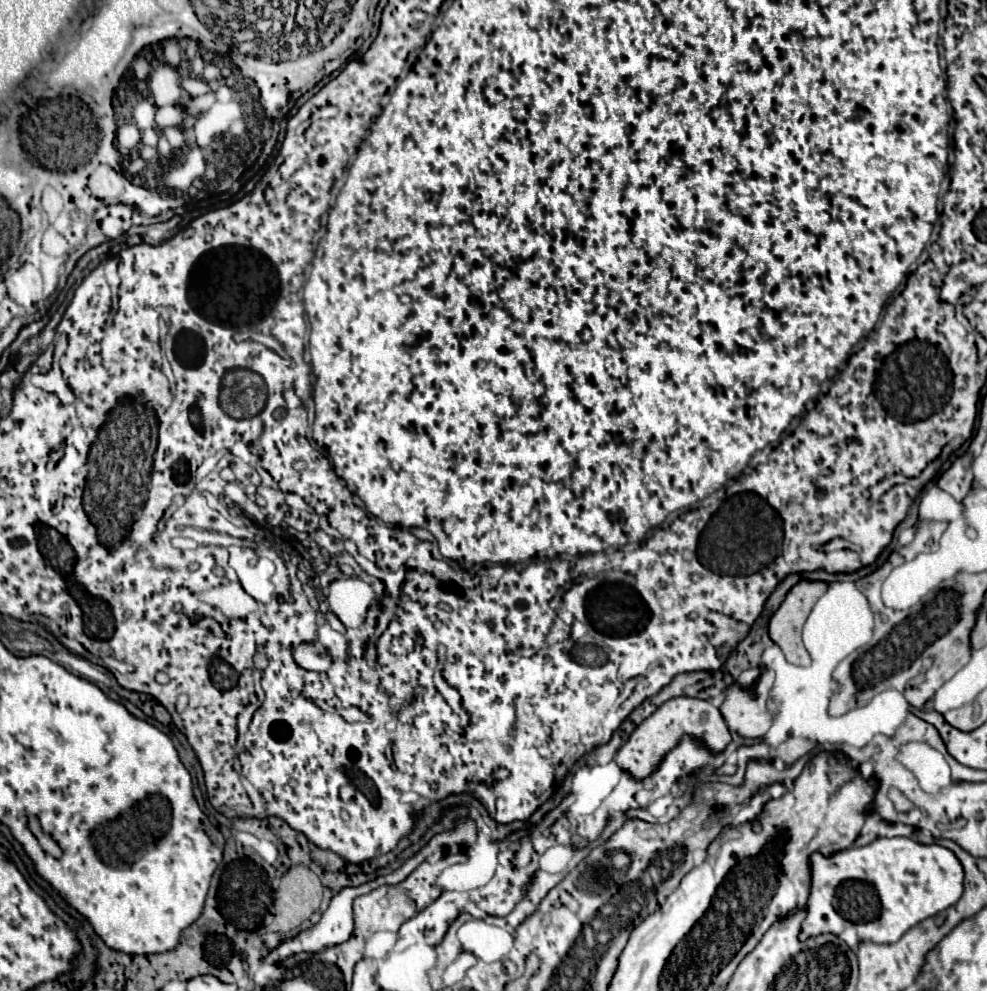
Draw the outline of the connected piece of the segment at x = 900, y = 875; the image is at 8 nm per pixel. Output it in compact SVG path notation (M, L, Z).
M908 836L876 838L866 846L830 856L814 852L808 914L800 938L856 928L862 942L898 942L918 922L956 904L962 888L964 868L952 850L940 844L922 844Z

